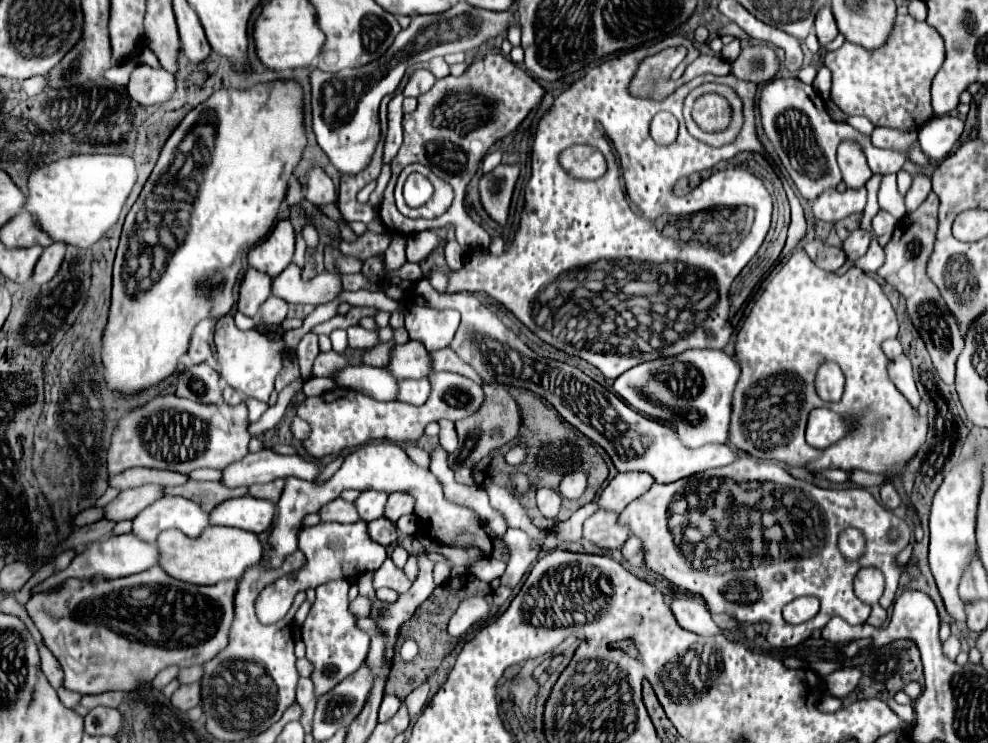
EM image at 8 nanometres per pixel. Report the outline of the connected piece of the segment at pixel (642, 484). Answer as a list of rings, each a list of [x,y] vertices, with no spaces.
[[[627,471],[617,473],[599,497],[599,507],[621,513],[633,499],[647,493],[655,479],[645,471]]]

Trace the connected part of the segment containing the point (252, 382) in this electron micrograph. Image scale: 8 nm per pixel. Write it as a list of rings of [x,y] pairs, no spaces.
[[[225,315],[217,321],[215,327],[215,349],[221,361],[221,377],[237,391],[247,397],[255,397],[259,401],[269,401],[275,379],[281,373],[281,359],[287,351],[285,341],[273,341],[259,331],[241,331],[233,323],[233,315]]]

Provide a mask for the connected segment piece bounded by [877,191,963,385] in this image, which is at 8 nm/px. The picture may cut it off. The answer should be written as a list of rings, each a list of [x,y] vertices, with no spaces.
[[[931,191],[929,197],[925,199],[925,203],[915,213],[905,215],[899,221],[899,225],[893,233],[893,239],[885,247],[885,255],[887,255],[885,265],[877,273],[907,299],[909,317],[911,317],[913,325],[917,327],[917,331],[921,333],[939,377],[947,385],[953,385],[955,361],[957,361],[959,351],[963,349],[961,327],[959,327],[957,317],[949,311],[947,303],[943,301],[935,283],[927,277],[927,261],[933,253],[937,227],[939,227],[939,197]]]

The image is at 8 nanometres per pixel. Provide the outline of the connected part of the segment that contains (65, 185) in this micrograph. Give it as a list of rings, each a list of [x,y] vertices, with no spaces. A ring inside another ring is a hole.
[[[73,155],[59,159],[29,177],[29,197],[25,209],[35,215],[35,221],[55,239],[79,249],[95,245],[119,219],[119,213],[137,181],[137,165],[129,155]]]

